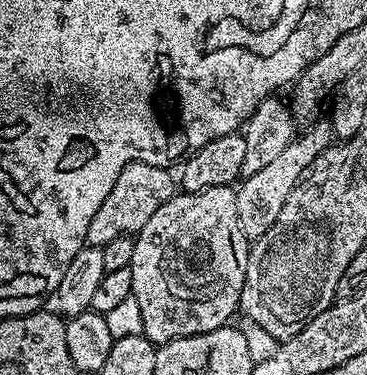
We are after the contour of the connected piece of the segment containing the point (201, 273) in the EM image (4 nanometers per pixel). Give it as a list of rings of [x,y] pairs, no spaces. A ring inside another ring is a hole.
[[[234,186],[204,188],[195,194],[175,193],[172,200],[168,200],[164,204],[160,204],[160,208],[156,208],[152,220],[148,220],[148,224],[144,224],[144,228],[133,239],[134,247],[131,248],[130,259],[128,259],[128,265],[132,272],[132,302],[133,305],[138,305],[138,318],[142,321],[141,333],[145,334],[151,342],[161,344],[188,336],[200,336],[204,332],[212,332],[216,328],[227,325],[233,319],[230,317],[239,313],[238,301],[240,300],[240,292],[244,288],[244,276],[246,275],[251,243],[244,236],[244,232],[240,232],[240,220],[236,216],[237,195],[237,189]]]

